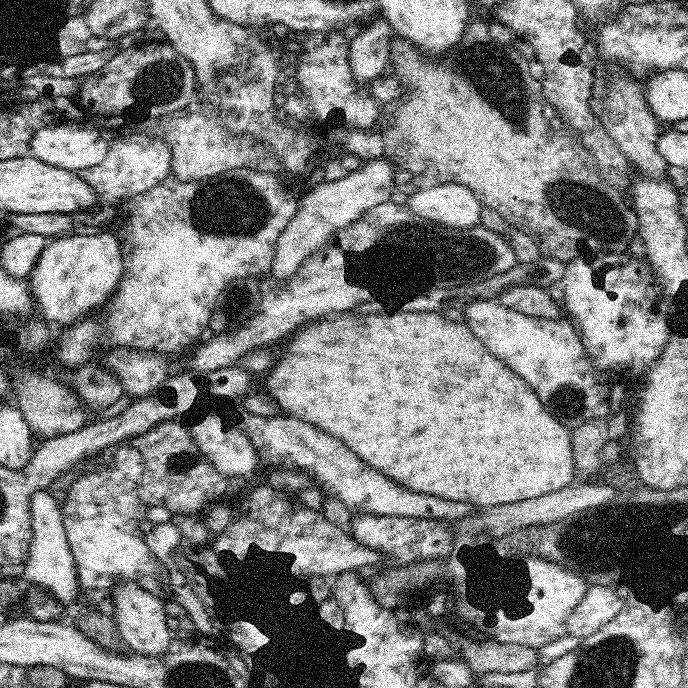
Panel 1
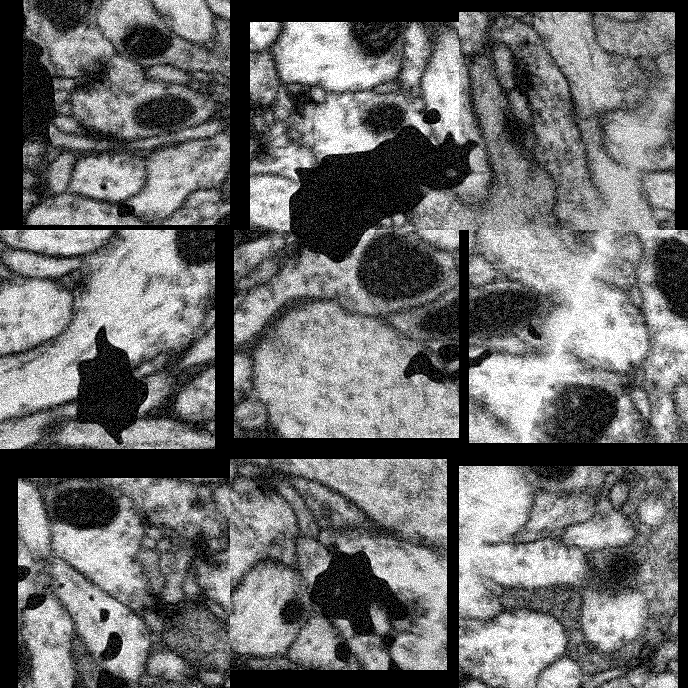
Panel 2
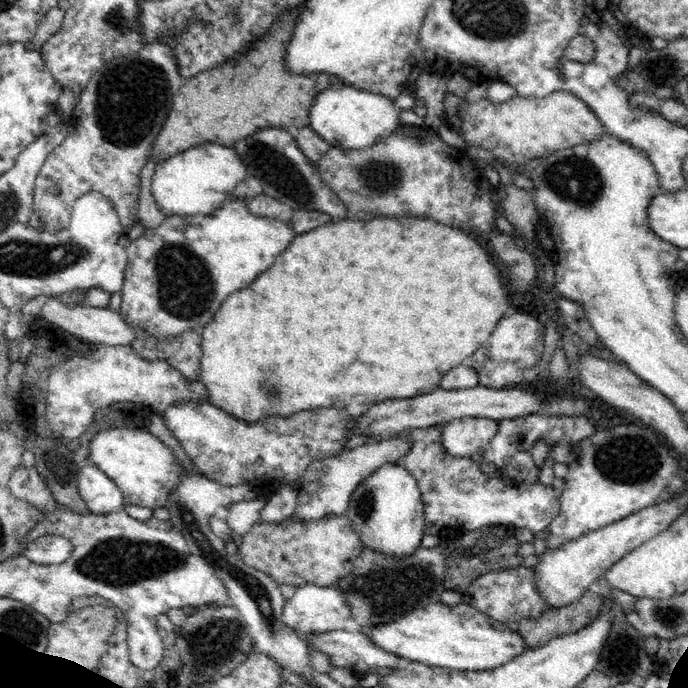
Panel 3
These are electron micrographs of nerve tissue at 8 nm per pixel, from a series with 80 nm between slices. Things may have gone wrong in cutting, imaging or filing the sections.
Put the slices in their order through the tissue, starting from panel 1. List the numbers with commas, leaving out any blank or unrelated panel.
1, 2, 3

